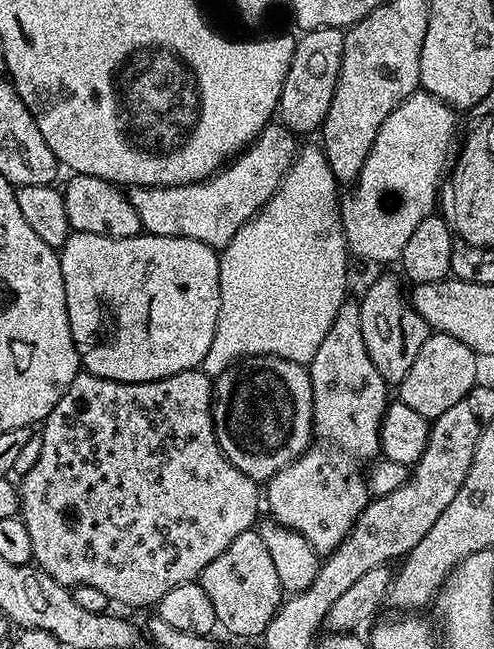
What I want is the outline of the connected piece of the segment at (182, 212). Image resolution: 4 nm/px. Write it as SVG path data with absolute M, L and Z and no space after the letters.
M279 122L268 123L260 135L219 172L207 180L182 186L133 187L128 201L138 210L140 227L149 236L177 236L206 242L222 250L238 234L241 226L259 212L278 190L298 151L297 137Z

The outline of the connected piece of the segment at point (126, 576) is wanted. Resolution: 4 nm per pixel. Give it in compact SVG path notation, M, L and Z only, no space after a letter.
M191 368L185 372L179 372L173 376L167 376L164 380L151 380L150 382L142 382L141 384L124 384L121 380L107 380L101 376L96 376L93 372L79 371L76 373L74 382L70 382L70 386L66 390L66 394L62 394L62 398L58 398L58 406L54 406L54 410L50 410L50 414L42 421L42 429L39 433L42 442L42 454L38 454L38 462L34 462L34 466L30 466L28 473L23 476L18 484L18 495L20 498L19 515L26 522L26 530L30 530L30 544L32 546L32 559L46 574L50 574L50 578L54 578L59 584L63 584L65 588L71 590L78 586L95 586L96 589L102 590L102 594L106 594L106 598L110 602L116 600L120 604L125 604L128 608L148 608L159 605L162 598L166 598L169 590L174 590L174 586L182 586L183 584L191 584L199 581L202 570L206 570L206 566L210 566L210 562L214 562L214 558L218 558L218 554L222 554L226 550L226 546L230 546L230 542L234 542L234 538L238 538L238 534L249 531L257 523L258 517L262 512L262 488L257 481L252 480L242 470L238 470L238 466L234 466L226 458L226 454L218 444L216 437L216 423L212 421L212 405L214 403L214 384L209 376L202 370Z

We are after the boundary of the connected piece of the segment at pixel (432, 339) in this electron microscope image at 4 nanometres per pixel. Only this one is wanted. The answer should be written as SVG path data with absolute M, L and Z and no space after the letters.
M432 332L426 342L422 342L422 350L418 350L418 358L414 358L414 366L410 366L410 374L398 385L399 403L410 406L410 410L418 410L428 421L446 414L454 402L466 398L470 389L476 387L476 363L478 357L458 338L450 338L450 334Z

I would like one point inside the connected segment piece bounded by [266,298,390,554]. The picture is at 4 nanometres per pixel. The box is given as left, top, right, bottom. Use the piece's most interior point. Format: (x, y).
(321, 495)

